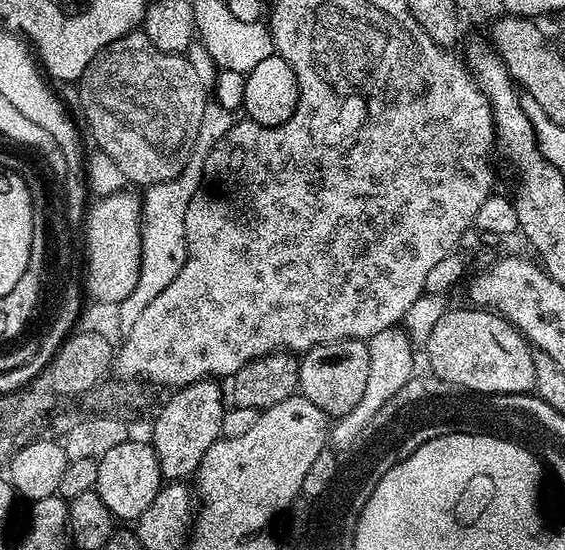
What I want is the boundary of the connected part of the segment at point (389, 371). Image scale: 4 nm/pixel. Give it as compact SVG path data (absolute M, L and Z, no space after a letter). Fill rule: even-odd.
M401 326L380 329L380 333L368 340L368 385L364 389L364 397L360 397L360 402L356 404L356 409L352 409L352 413L333 420L328 439L337 440L339 445L355 442L356 437L360 437L360 429L364 429L364 425L368 425L368 421L372 421L372 417L376 417L376 413L380 413L380 409L384 409L384 405L388 405L388 401L392 401L392 397L396 397L396 393L400 393L400 389L404 389L404 385L415 378L414 347L402 330Z

